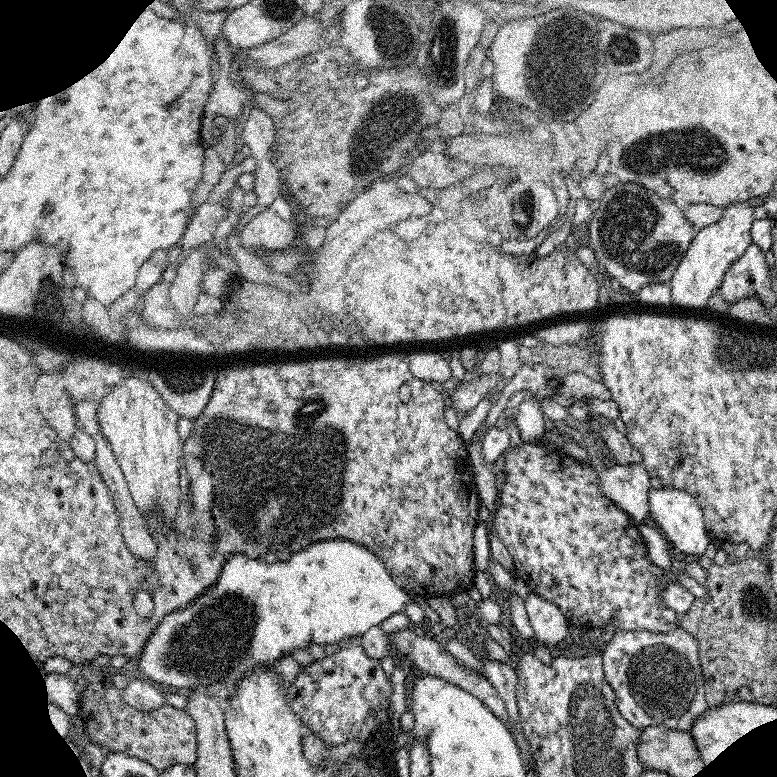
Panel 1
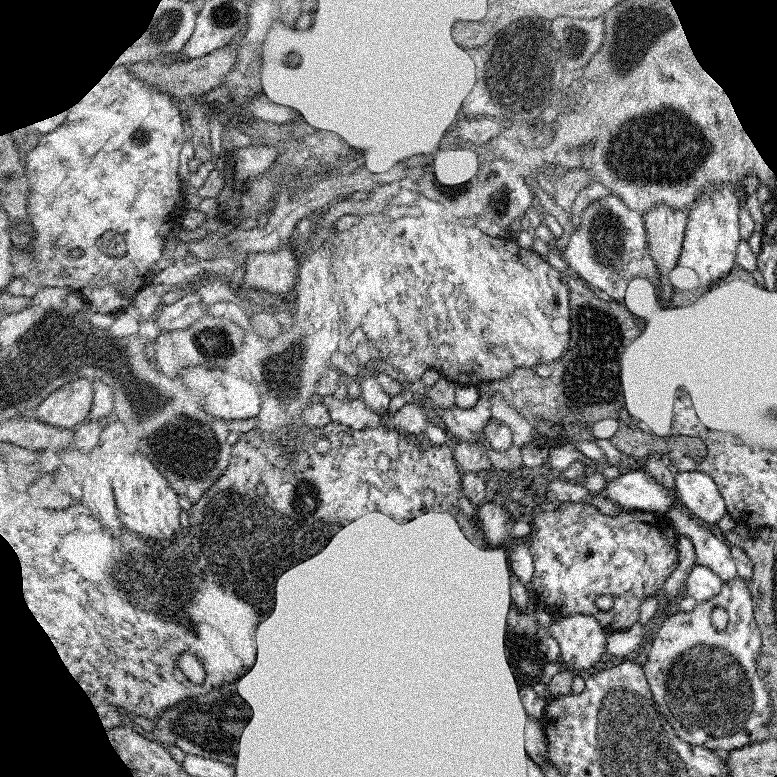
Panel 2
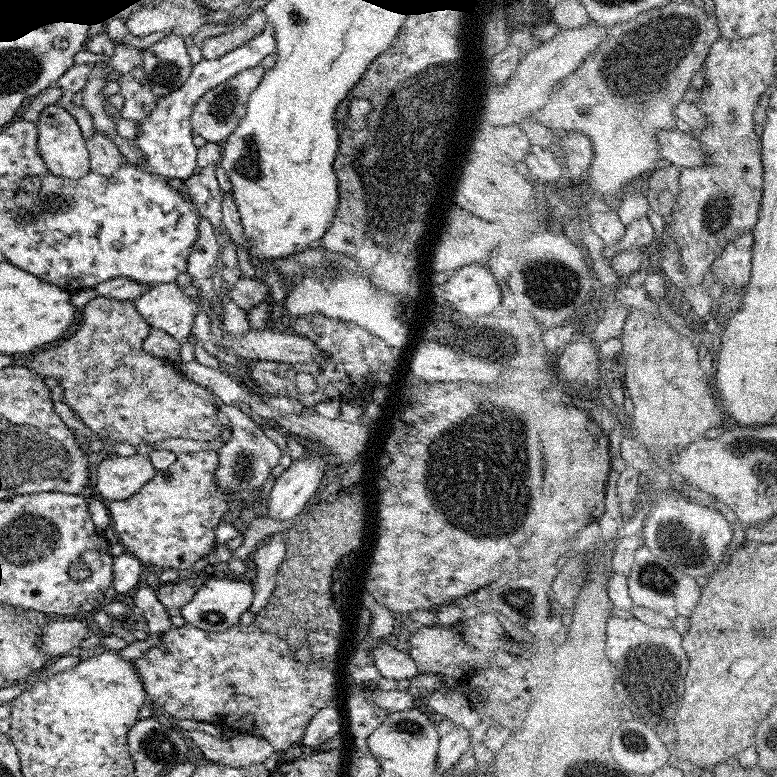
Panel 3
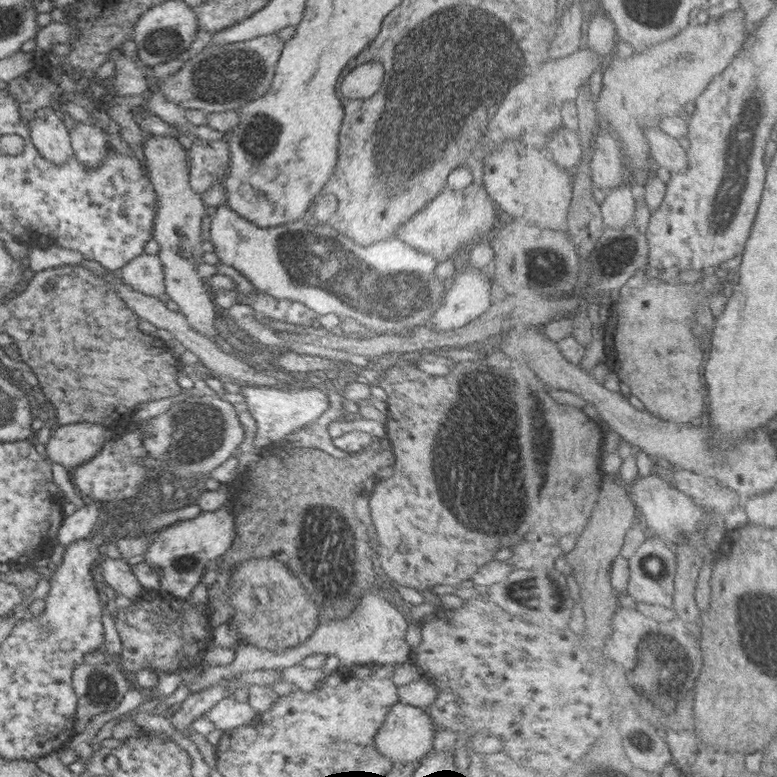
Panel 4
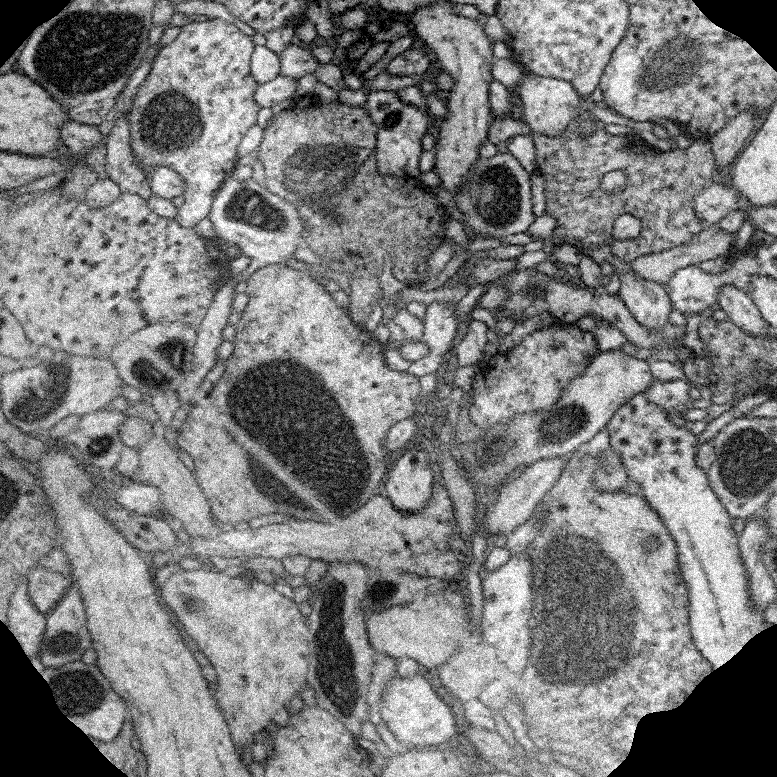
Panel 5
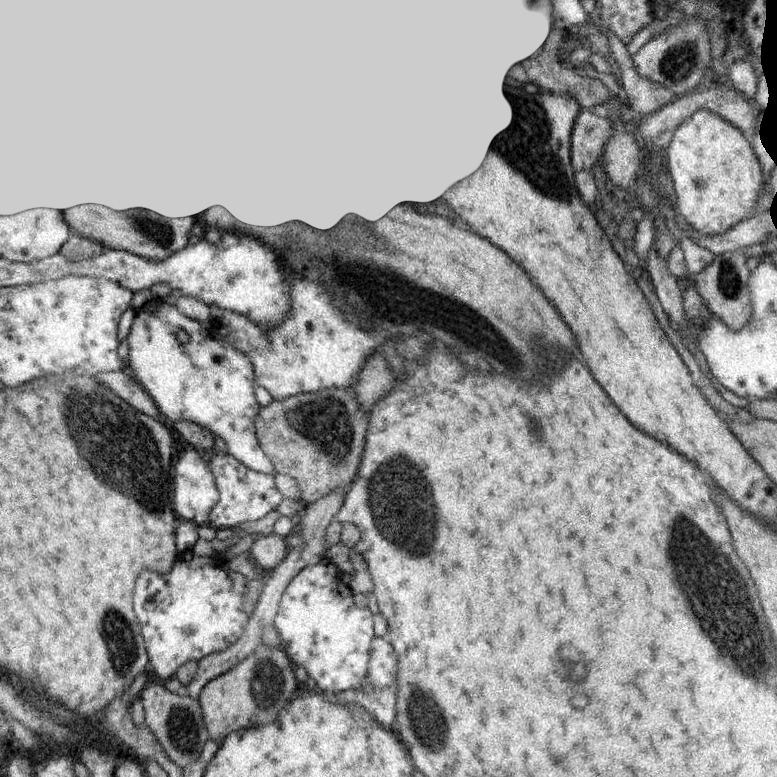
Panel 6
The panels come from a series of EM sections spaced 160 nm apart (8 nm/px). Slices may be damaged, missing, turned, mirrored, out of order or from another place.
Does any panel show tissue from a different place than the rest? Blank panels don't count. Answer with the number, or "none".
6

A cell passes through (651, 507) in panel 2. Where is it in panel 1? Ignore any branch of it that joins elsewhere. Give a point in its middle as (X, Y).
(626, 487)

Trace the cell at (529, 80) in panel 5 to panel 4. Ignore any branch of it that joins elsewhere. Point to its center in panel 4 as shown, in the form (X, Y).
(74, 444)

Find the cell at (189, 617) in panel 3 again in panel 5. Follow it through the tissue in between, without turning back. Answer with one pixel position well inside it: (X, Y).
(399, 128)

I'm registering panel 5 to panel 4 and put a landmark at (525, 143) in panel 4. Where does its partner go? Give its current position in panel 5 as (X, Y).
(479, 644)

